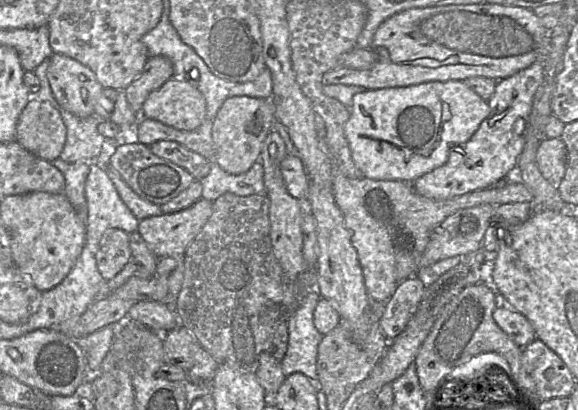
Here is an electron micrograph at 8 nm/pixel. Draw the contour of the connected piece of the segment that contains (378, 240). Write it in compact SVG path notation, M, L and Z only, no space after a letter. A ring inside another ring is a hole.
M320 119L319 147L332 163L334 200L351 233L351 242L362 268L364 285L373 301L386 303L401 282L417 273L431 231L452 213L485 204L496 206L516 202L534 203L529 188L515 175L509 176L510 180L502 187L471 191L446 200L434 200L419 195L412 182L373 180L366 177L350 179L339 171L337 161L323 136Z

